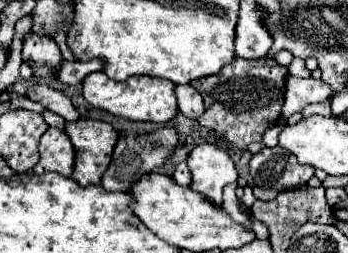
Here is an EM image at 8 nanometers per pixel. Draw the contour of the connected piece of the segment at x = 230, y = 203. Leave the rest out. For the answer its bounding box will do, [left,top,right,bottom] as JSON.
[223,183,251,227]

